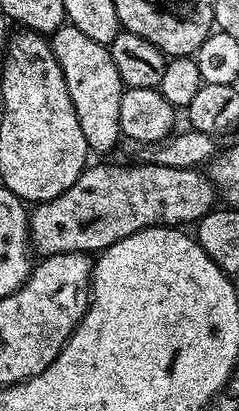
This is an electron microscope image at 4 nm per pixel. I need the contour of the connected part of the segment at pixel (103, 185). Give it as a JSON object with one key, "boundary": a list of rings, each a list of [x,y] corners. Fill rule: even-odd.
{"boundary":[[[151,161],[137,167],[89,166],[58,197],[37,203],[28,217],[30,243],[41,256],[62,253],[99,253],[114,241],[147,227],[180,227],[195,224],[218,203],[218,192],[203,170],[167,167]]]}

